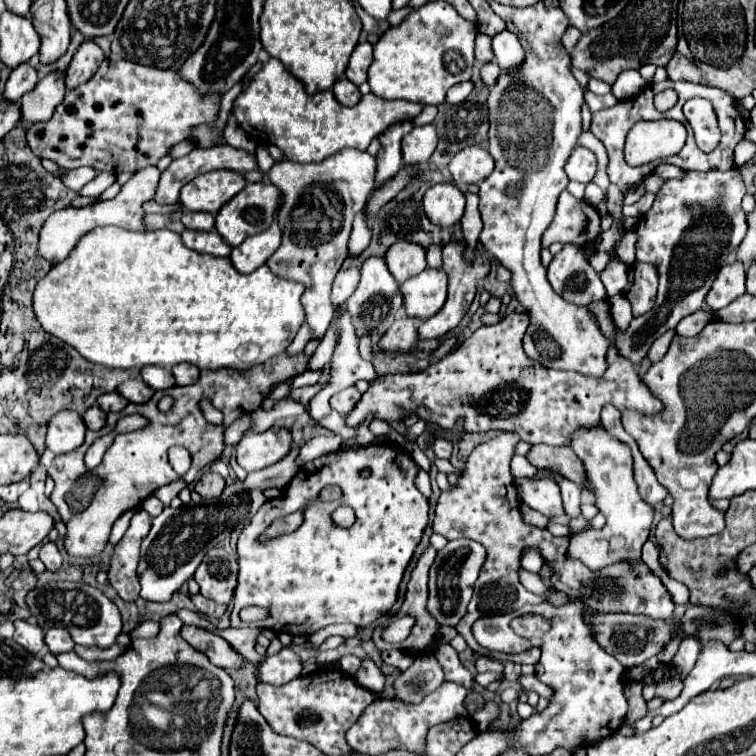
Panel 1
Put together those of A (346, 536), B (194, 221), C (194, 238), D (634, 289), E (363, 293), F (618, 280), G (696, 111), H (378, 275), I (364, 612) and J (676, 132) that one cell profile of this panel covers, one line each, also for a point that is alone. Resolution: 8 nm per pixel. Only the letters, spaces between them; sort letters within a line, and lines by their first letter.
A I
B
C
D
E H
F
G
J

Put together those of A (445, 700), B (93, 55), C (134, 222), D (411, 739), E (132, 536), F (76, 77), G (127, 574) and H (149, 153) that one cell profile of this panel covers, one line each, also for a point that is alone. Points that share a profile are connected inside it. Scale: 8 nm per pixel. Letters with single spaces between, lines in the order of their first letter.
A D
B F
C
E G
H

